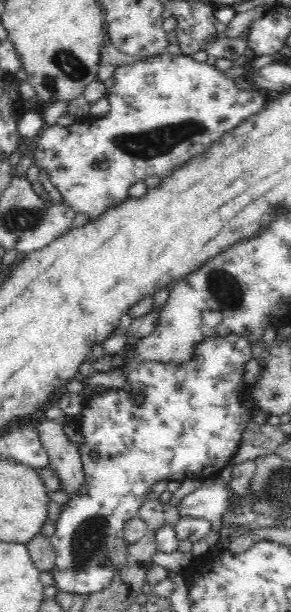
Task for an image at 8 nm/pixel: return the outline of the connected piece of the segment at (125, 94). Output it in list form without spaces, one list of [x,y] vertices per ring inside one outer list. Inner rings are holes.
[[[166,52],[165,54],[156,55],[154,59],[147,59],[140,62],[132,62],[127,65],[117,66],[115,68],[113,79],[114,84],[106,94],[106,98],[110,102],[110,112],[103,118],[96,118],[92,116],[77,117],[72,126],[46,126],[42,130],[40,136],[35,139],[36,146],[33,153],[34,165],[40,167],[50,175],[50,181],[58,188],[62,195],[63,201],[74,211],[87,214],[89,220],[98,220],[106,210],[120,206],[124,200],[129,196],[128,190],[137,182],[144,182],[149,176],[156,175],[160,179],[171,176],[175,171],[183,168],[189,164],[193,158],[200,156],[200,154],[208,153],[221,139],[229,134],[231,131],[238,129],[247,119],[252,116],[258,115],[266,107],[266,93],[256,87],[252,89],[238,89],[236,87],[236,78],[244,76],[247,72],[247,67],[232,67],[227,71],[222,71],[218,64],[210,65],[205,62],[198,62],[192,59],[191,55],[171,55]]]

